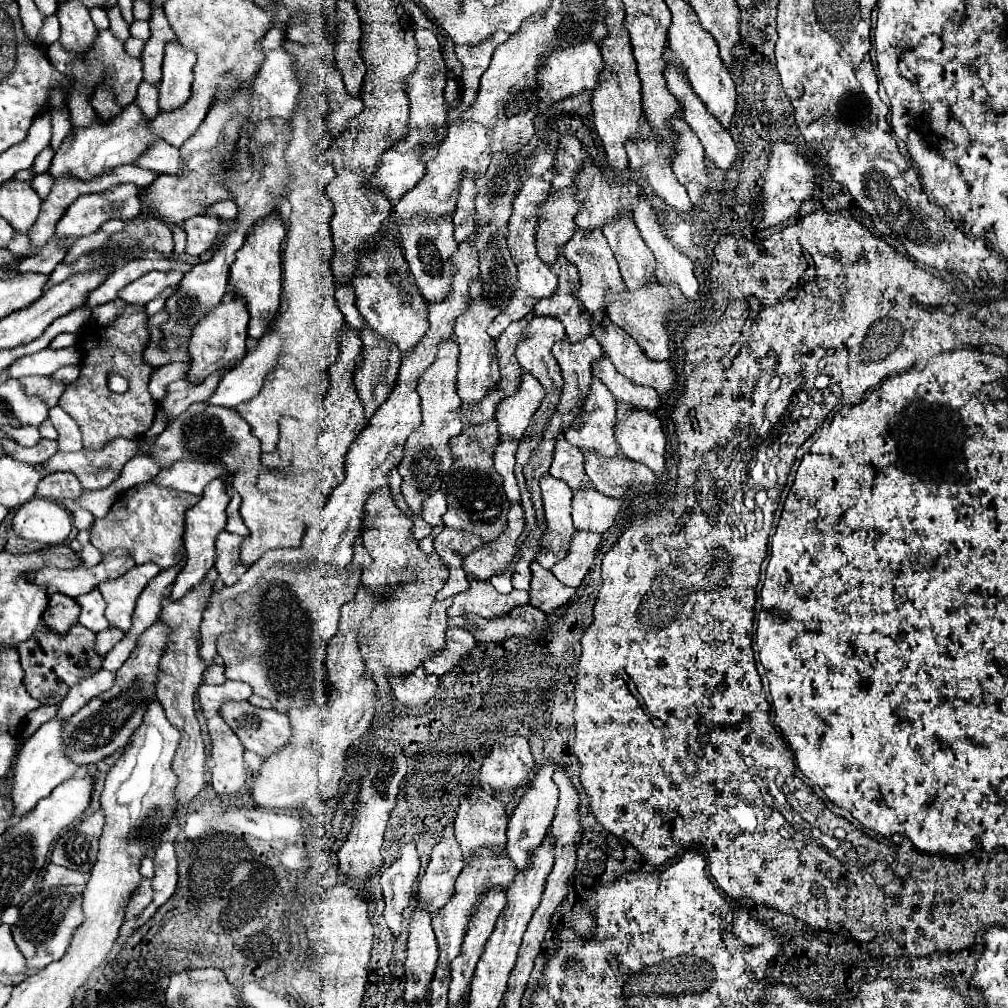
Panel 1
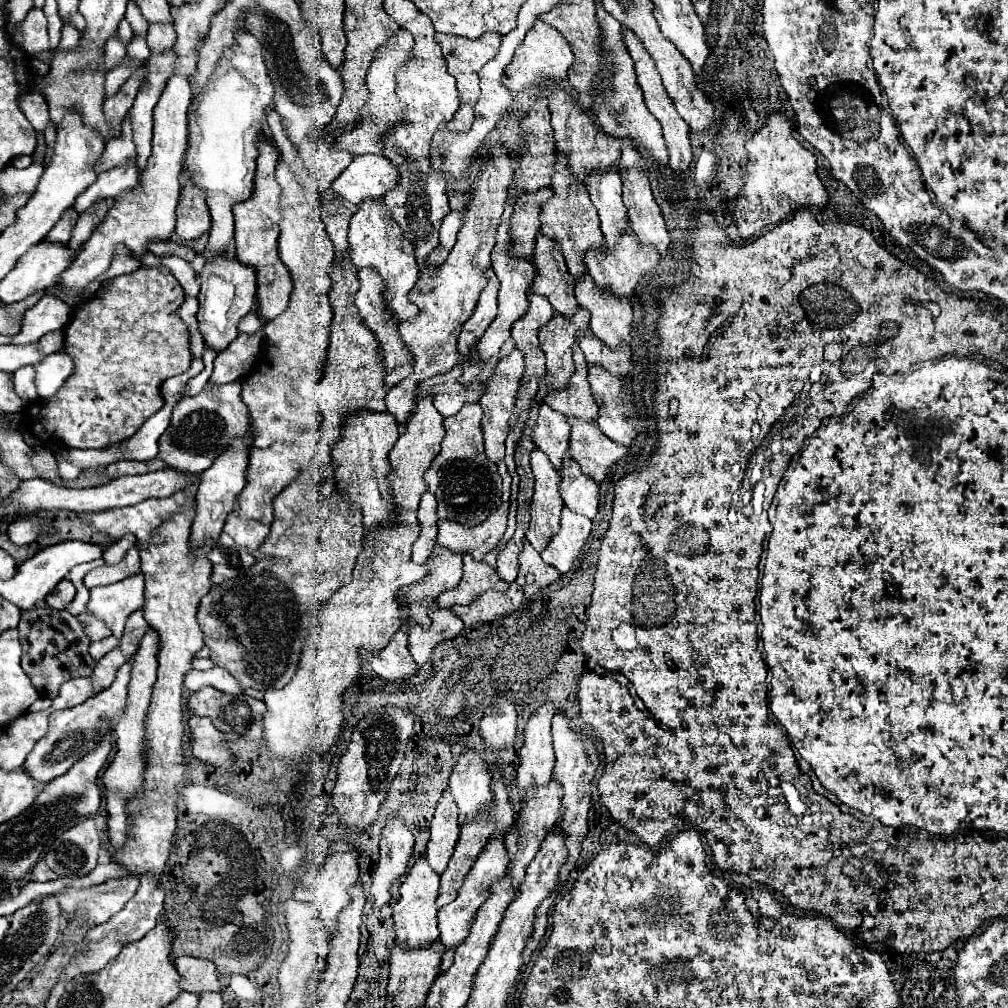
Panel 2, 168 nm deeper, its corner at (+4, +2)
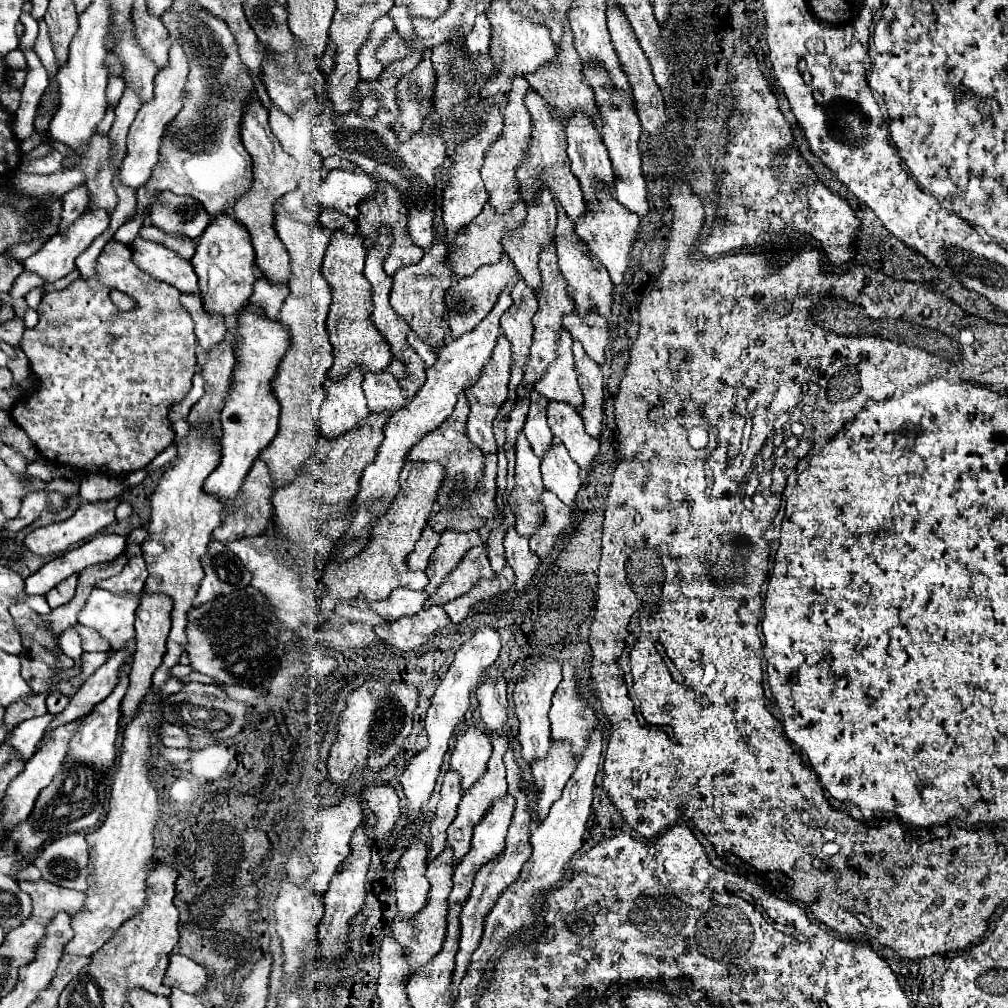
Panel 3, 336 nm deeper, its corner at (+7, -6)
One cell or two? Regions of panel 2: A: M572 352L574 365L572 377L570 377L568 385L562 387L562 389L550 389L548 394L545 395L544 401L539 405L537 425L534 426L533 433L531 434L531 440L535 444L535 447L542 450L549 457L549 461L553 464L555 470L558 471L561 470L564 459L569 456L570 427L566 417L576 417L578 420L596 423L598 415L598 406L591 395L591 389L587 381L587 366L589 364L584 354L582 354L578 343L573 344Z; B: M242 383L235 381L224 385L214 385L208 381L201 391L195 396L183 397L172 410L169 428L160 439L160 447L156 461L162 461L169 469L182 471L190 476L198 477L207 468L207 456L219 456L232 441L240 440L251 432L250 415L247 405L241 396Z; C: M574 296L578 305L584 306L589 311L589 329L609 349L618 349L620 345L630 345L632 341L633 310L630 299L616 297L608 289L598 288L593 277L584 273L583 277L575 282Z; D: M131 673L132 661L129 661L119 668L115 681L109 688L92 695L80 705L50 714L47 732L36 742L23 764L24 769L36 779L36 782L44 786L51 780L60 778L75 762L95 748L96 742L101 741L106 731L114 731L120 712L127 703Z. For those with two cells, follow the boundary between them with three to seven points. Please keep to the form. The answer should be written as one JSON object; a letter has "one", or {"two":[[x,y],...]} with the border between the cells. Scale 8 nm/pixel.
{"A":{"two":[[543,401],[555,409],[566,416]]},"B":"one","C":"one","D":"one"}

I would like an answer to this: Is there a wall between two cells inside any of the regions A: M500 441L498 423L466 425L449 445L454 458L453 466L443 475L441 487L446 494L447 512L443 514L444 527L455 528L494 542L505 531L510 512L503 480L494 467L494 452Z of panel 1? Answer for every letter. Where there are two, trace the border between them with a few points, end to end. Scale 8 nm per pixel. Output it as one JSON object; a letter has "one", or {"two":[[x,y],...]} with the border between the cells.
{"A":"one"}

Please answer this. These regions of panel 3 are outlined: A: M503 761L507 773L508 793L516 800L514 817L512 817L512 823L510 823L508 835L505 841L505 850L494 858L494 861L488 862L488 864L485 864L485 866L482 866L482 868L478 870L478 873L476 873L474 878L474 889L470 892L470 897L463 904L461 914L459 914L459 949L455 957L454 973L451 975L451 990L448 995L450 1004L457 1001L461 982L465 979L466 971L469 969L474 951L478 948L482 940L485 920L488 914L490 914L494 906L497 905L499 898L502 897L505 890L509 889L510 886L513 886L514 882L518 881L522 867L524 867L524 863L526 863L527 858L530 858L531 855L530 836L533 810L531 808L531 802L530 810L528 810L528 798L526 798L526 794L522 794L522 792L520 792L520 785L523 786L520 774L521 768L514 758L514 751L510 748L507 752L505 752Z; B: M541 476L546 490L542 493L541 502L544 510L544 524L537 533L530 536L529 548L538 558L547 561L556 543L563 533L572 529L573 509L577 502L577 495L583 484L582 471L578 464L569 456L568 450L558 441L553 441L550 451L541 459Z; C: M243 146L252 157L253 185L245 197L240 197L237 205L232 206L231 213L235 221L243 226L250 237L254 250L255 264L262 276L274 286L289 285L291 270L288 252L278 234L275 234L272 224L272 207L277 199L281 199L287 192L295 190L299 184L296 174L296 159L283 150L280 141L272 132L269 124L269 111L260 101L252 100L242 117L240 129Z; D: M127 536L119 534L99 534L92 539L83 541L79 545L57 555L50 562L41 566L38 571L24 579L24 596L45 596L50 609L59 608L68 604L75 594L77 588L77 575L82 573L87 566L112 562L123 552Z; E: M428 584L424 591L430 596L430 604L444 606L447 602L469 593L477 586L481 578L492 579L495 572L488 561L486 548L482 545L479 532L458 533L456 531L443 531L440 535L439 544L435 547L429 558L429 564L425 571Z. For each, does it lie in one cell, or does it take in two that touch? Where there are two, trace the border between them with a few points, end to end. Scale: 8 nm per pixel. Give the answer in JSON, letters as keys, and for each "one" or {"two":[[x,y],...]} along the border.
{"A":"one","B":{"two":[[546,490],[552,492],[566,506],[572,509]]},"C":"one","D":{"two":[[76,575],[68,576],[44,595]]},"E":{"two":[[481,544],[473,546],[461,558],[445,580],[430,596]]}}

